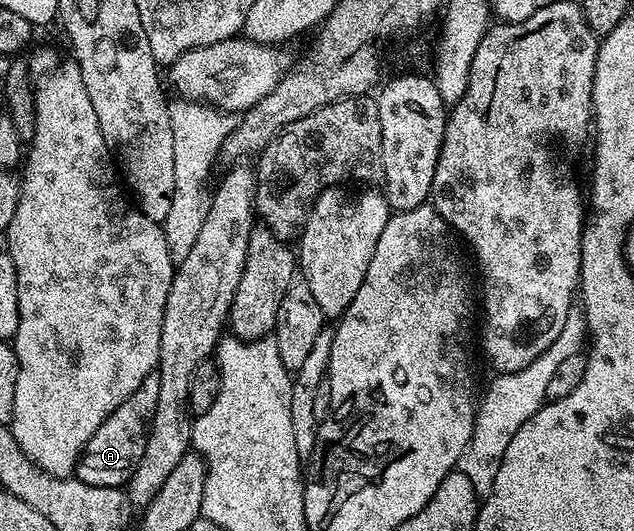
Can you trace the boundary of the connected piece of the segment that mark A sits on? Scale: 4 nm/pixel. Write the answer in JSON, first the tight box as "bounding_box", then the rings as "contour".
{"bounding_box":[76,373,159,488],"contour":[[[156,373],[143,377],[139,389],[105,418],[103,425],[87,441],[85,452],[77,462],[76,478],[96,487],[124,488],[135,473],[143,453],[147,449],[149,426],[155,417],[155,405],[159,405],[159,377]]]}

